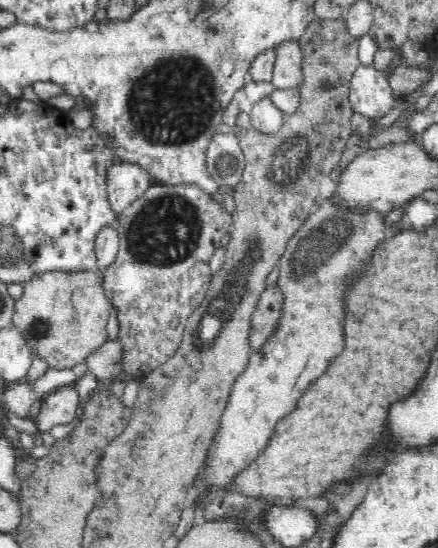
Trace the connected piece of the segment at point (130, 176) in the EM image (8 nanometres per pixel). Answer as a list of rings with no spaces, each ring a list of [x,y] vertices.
[[[119,162],[107,168],[106,189],[110,209],[113,213],[123,212],[134,200],[143,196],[153,181],[147,171],[127,162]]]

